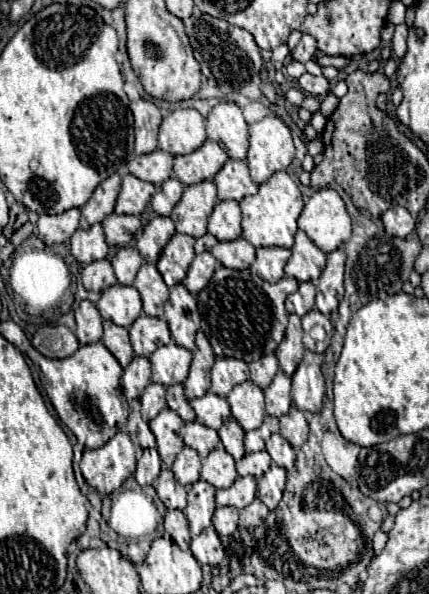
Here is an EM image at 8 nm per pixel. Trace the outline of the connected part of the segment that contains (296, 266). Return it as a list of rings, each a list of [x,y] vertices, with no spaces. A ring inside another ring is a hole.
[[[297,231],[293,255],[285,265],[285,275],[301,281],[317,281],[325,269],[325,253],[303,233]]]

